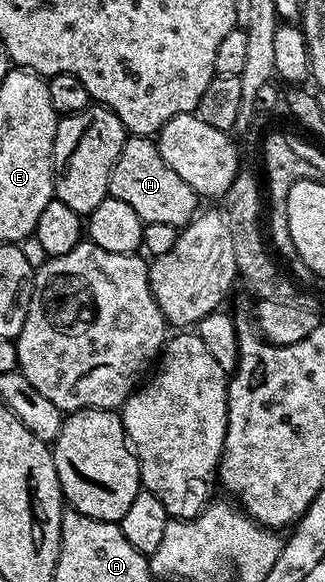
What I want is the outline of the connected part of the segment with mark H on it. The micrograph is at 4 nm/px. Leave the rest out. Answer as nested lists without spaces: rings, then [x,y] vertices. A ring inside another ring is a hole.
[[[150,136],[127,137],[124,148],[116,160],[110,173],[109,197],[124,200],[140,216],[142,223],[172,224],[183,228],[199,213],[200,195],[195,192],[168,164],[164,164],[164,156],[160,156],[158,143]]]

